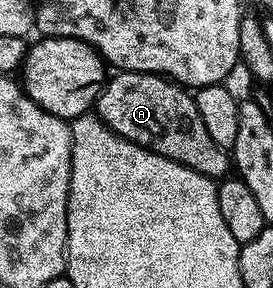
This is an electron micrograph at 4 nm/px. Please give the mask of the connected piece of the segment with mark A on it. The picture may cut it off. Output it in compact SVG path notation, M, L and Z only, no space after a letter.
M121 70L113 75L97 96L94 113L115 134L213 180L223 179L233 169L229 151L214 144L198 113L195 97L185 87L167 77L139 74L136 70Z

